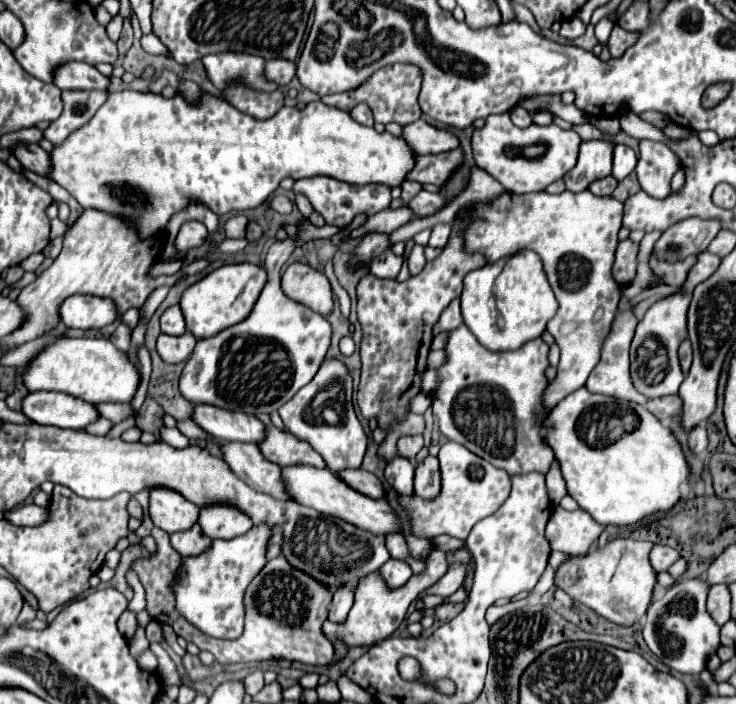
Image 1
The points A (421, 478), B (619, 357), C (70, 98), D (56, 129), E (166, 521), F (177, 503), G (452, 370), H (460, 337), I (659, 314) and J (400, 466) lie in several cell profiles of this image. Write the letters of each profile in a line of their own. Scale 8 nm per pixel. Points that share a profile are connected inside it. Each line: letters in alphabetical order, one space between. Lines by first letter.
A
B
C D
E F
G H
I
J

